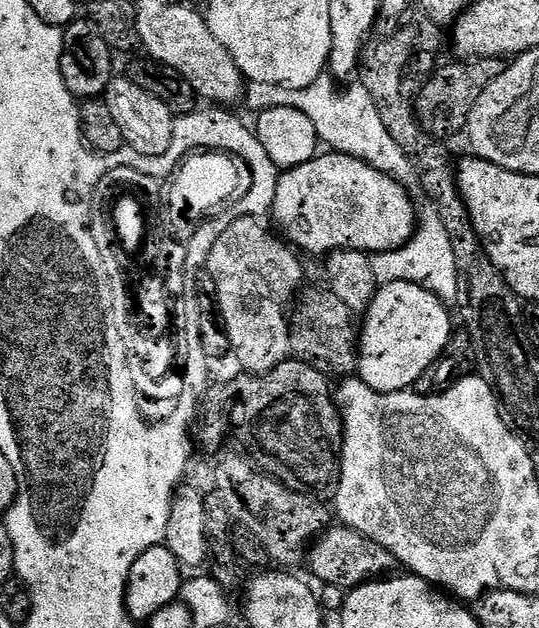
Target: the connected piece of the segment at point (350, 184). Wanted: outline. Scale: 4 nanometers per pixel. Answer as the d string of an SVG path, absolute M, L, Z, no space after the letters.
M332 150L326 153L326 156L314 156L311 162L303 162L303 166L286 168L278 175L271 220L281 227L280 235L294 249L302 253L310 252L318 258L337 252L340 248L358 248L360 252L376 254L393 252L404 246L417 231L419 219L418 209L413 209L413 200L405 189L406 185L396 176L375 170L375 166L354 156Z

